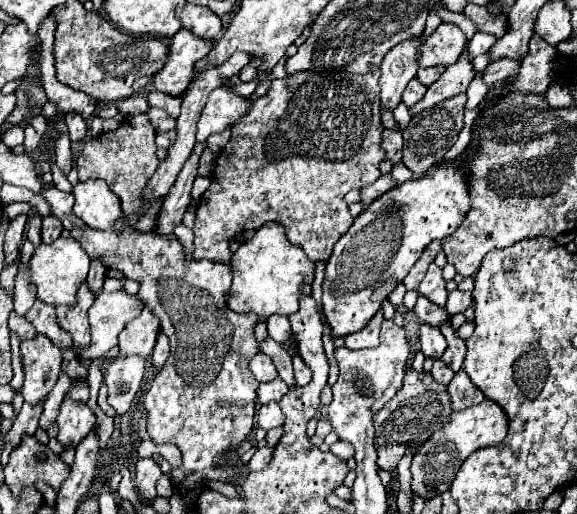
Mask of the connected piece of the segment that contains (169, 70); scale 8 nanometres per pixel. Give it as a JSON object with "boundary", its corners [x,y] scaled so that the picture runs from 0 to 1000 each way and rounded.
{"boundary":[[[310,56],[296,80],[296,103],[286,130],[269,146],[272,177],[289,185],[314,185],[338,154],[338,123],[352,115],[369,91],[366,76],[345,76],[324,56]]]}

